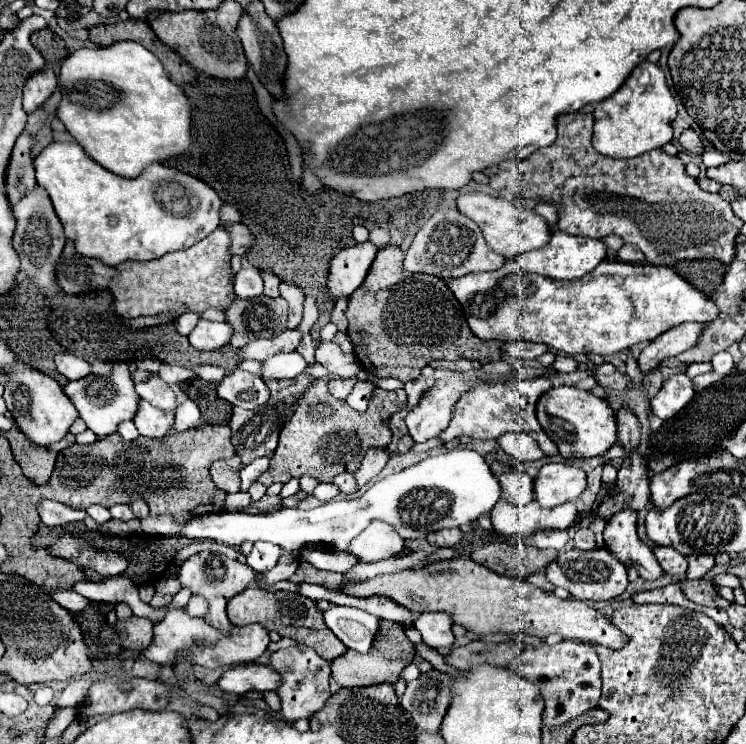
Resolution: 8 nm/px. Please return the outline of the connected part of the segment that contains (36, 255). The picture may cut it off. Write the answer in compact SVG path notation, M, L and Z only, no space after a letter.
M36 184L36 190L32 190L32 194L26 194L20 200L22 202L18 202L18 206L14 206L12 210L14 210L14 216L18 220L16 234L14 234L14 248L20 254L22 272L34 284L38 284L38 288L44 296L54 296L56 292L60 292L60 288L56 284L54 268L56 268L56 262L58 262L62 248L64 248L64 242L66 242L62 224L60 224L54 208L52 208L52 202L48 200L48 194L42 186Z

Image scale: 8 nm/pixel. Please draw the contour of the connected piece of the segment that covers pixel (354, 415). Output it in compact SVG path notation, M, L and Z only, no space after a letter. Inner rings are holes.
M316 378L308 390L298 398L292 418L280 430L280 440L274 456L270 458L270 468L260 474L256 482L264 486L272 486L276 482L288 482L290 478L300 478L304 474L314 476L318 482L332 482L340 472L356 472L364 454L374 448L386 448L392 440L392 432L386 426L386 420L392 414L406 408L406 392L396 390L376 390L368 410L356 412L344 400L336 400L328 392L328 382L332 378ZM322 444L322 446L320 446Z

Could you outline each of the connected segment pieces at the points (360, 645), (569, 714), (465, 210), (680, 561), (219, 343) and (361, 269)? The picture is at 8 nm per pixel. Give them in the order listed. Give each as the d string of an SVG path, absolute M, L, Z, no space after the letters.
M332 606L324 612L326 626L342 640L346 648L368 652L378 632L380 618L348 606Z
M562 640L556 646L526 646L526 650L510 662L510 668L518 672L520 676L534 682L542 698L546 702L542 722L544 726L562 726L568 720L580 716L582 712L588 712L590 708L598 706L600 700L600 660L592 644L586 642L574 642L574 640Z
M468 192L468 194L458 196L458 210L480 226L480 230L486 238L486 244L494 252L502 254L504 258L516 258L522 252L536 250L536 248L548 244L548 240L550 240L550 230L542 216L538 216L534 210L518 208L512 202L506 202L502 198L494 198L494 196L482 194L482 192Z
M656 546L654 554L656 554L656 558L666 574L678 576L678 578L686 574L686 568L688 568L686 558L678 550L674 550L672 546Z
M200 320L198 326L192 330L190 344L198 350L220 350L224 348L230 338L232 338L232 326L226 322L208 322L208 320Z
M364 242L340 250L332 258L330 274L328 274L328 294L334 302L342 296L350 296L364 282L376 252L378 248L374 244Z

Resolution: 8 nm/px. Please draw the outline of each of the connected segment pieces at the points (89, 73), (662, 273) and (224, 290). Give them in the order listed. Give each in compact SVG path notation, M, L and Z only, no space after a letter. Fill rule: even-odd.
M124 40L112 46L76 50L60 66L58 88L62 90L62 100L56 114L70 136L94 162L118 176L136 178L148 164L186 154L190 148L190 102L166 76L160 60L138 42Z
M506 260L500 270L466 274L462 278L446 280L448 288L460 302L470 330L480 340L528 340L542 342L552 350L566 354L616 354L638 342L650 342L662 332L682 322L712 322L718 316L714 302L700 290L692 288L672 268L664 266L634 266L626 262L600 262L590 274L574 280L552 280L540 274L520 270L514 260Z
M218 226L210 236L206 236L204 240L200 240L198 244L194 244L192 248L180 250L180 252L170 252L158 260L150 260L150 262L122 262L120 266L116 266L116 276L110 282L110 294L114 296L114 304L112 304L112 312L116 312L122 318L138 318L138 316L158 316L158 314L172 314L174 318L186 314L186 312L194 312L194 314L202 314L208 308L218 308L218 310L226 310L236 294L232 288L234 282L234 272L230 266L230 234L224 226Z

